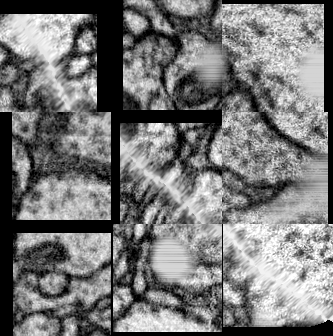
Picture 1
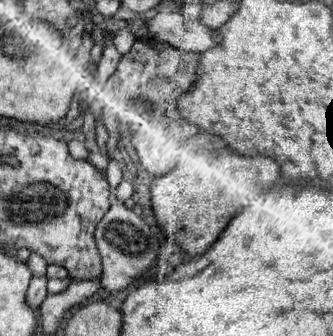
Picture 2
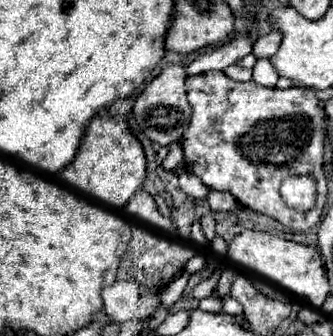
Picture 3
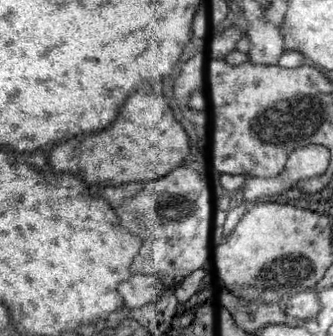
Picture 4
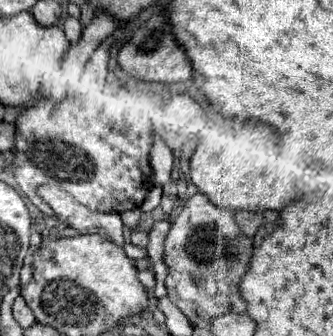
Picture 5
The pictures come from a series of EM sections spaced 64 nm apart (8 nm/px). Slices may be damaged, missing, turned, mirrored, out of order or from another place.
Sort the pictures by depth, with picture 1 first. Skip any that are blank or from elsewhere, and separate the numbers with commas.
1, 2, 3, 4, 5

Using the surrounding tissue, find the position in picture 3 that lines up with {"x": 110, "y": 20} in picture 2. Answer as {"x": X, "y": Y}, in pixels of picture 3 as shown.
{"x": 208, "y": 288}

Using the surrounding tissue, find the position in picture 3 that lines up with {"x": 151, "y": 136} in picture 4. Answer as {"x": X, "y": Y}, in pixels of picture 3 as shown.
{"x": 114, "y": 162}

